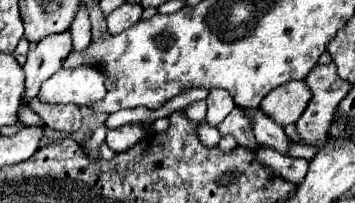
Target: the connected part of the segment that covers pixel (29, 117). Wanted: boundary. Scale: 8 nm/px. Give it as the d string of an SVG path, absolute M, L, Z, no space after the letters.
M25 105L21 111L19 111L19 121L21 123L25 123L25 125L31 125L31 127L45 127L43 125L43 121L41 121L41 117L35 113L35 111L31 111L31 107L29 105Z

